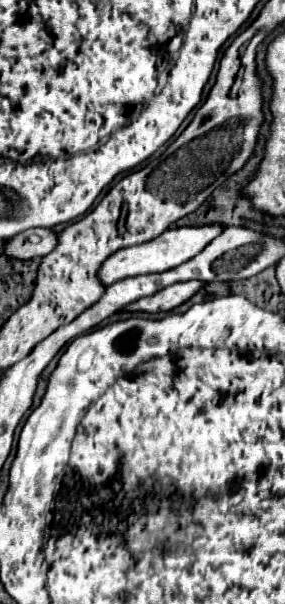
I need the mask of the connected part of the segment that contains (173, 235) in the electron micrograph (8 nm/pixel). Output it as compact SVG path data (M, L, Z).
M185 226L185 228L175 228L175 230L165 230L161 236L145 242L145 244L139 244L139 246L129 246L129 248L121 248L117 252L113 252L99 268L97 276L99 276L99 282L109 286L117 280L123 280L123 278L129 278L129 276L141 276L141 274L147 274L147 272L165 272L165 270L171 270L183 262L187 262L189 258L193 258L195 254L199 254L213 238L217 238L217 234L221 234L221 226L201 226L201 228L191 228L191 226Z

